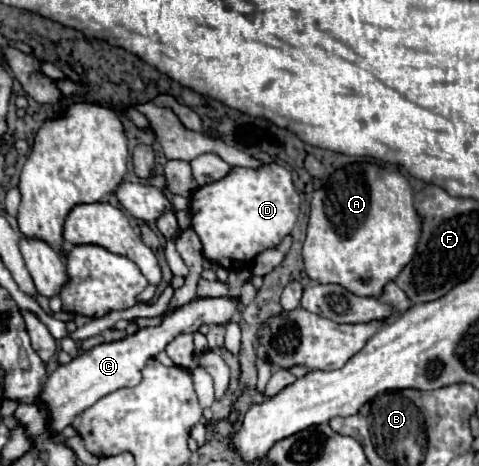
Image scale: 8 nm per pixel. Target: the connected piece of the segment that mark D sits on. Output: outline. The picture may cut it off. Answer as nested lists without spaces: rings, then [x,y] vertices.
[[[278,163],[260,169],[234,167],[228,177],[200,187],[190,201],[192,225],[202,241],[204,257],[228,271],[238,271],[254,261],[258,253],[290,235],[298,209],[300,197],[292,185],[292,177]]]

